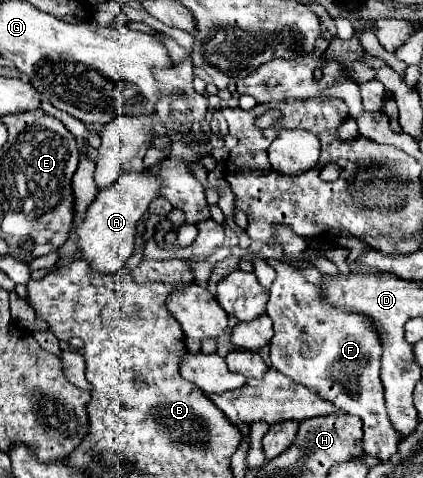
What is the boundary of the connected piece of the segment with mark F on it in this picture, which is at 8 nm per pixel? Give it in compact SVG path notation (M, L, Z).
M276 261L274 269L276 279L266 307L266 313L274 321L274 337L270 341L272 367L296 383L310 387L318 397L334 403L340 411L360 417L364 421L364 453L388 461L402 435L392 429L386 413L380 381L382 343L372 321L366 315L326 305L320 299L318 287L302 277L298 265Z

